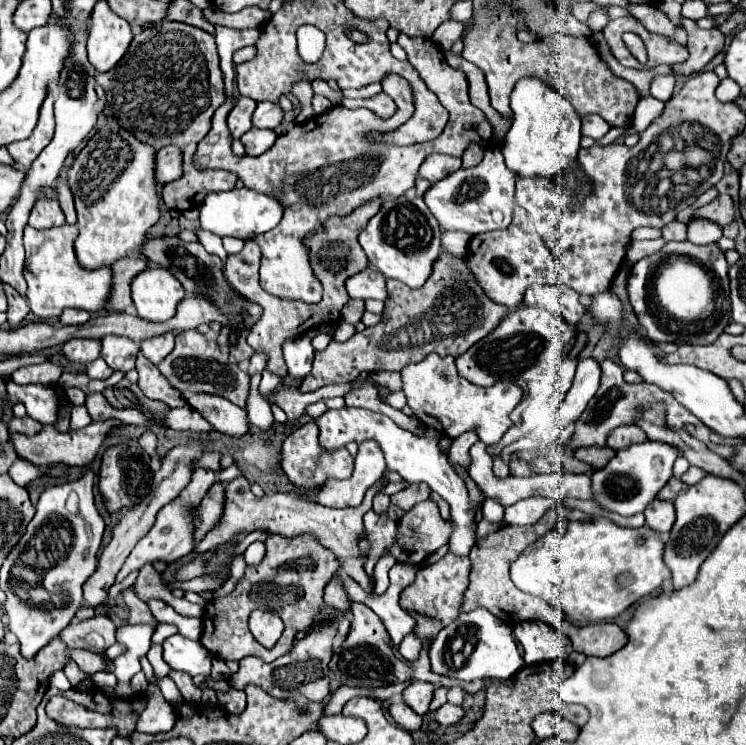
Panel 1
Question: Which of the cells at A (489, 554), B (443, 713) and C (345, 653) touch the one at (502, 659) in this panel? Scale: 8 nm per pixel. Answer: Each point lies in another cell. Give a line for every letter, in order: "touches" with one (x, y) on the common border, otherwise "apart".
A: touches (490, 612)
B: apart
C: touches (447, 675)

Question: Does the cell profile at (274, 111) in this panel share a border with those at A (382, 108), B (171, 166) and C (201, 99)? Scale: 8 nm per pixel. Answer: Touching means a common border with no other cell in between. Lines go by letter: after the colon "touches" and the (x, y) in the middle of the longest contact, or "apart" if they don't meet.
A: apart
B: apart
C: apart

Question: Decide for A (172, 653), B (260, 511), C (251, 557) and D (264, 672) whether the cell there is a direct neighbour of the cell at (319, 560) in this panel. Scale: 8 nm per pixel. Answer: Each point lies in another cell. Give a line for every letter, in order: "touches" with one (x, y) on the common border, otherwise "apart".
A: touches (206, 648)
B: touches (317, 540)
C: touches (262, 558)
D: touches (272, 660)

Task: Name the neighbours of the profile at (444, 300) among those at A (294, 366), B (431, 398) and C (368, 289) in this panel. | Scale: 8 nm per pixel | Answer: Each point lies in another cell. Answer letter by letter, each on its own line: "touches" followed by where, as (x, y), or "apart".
A: touches (311, 368)
B: touches (426, 356)
C: touches (386, 289)

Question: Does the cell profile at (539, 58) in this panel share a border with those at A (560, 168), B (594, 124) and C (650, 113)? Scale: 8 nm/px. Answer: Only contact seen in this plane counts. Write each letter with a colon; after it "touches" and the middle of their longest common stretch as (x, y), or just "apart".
A: touches (546, 85)
B: touches (599, 116)
C: touches (634, 110)

